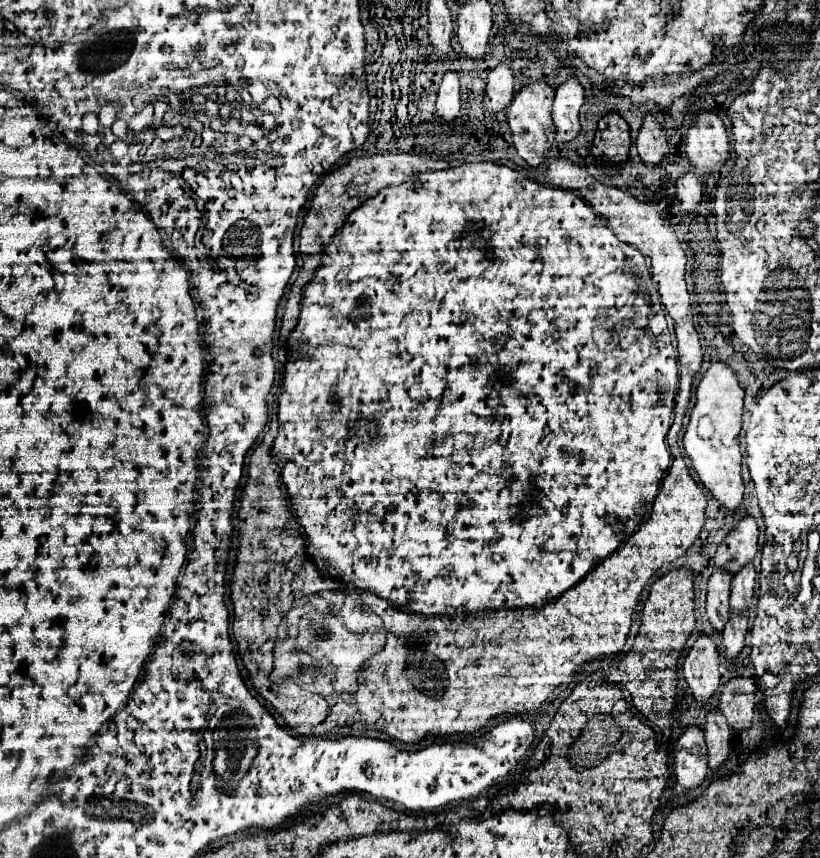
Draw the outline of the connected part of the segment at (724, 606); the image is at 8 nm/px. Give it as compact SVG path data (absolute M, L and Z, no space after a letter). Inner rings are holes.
M714 570L708 580L708 594L706 594L706 614L712 626L722 632L726 620L728 620L728 596L730 596L730 582L732 574L726 570Z

